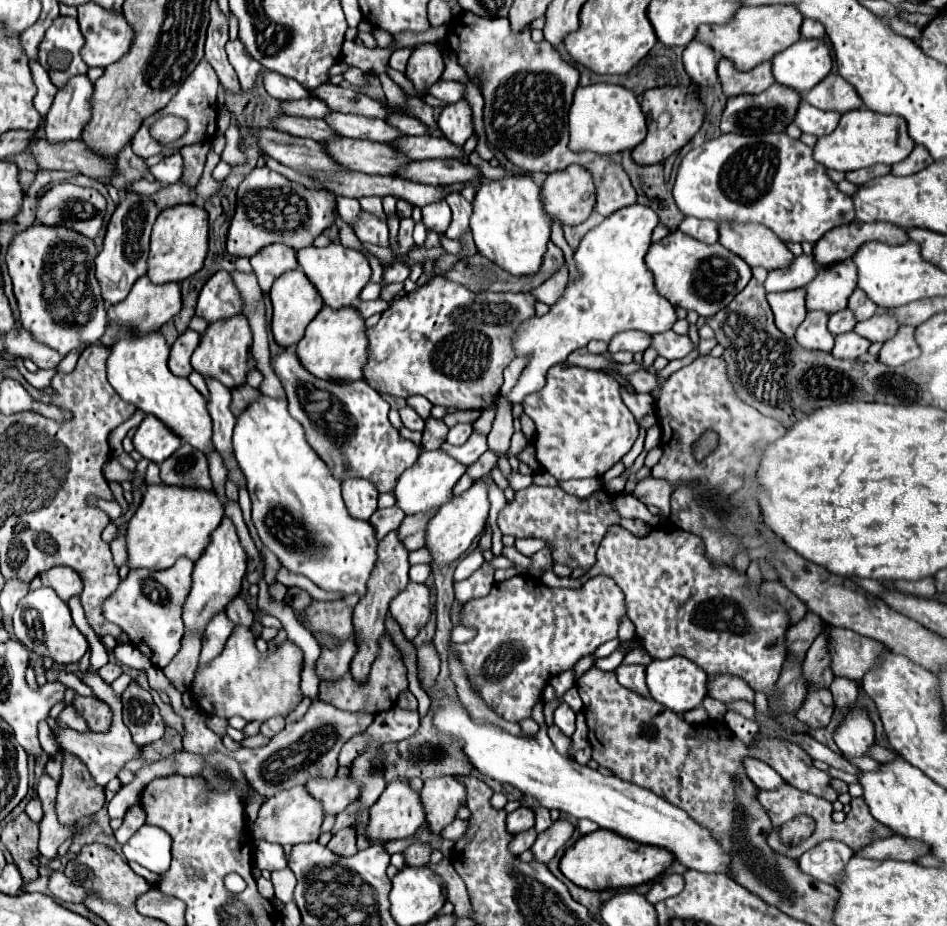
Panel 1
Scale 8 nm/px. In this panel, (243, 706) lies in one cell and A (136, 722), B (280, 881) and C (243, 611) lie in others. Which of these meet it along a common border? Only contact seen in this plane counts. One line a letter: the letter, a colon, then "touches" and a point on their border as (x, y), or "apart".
A: apart
B: apart
C: touches (242, 624)

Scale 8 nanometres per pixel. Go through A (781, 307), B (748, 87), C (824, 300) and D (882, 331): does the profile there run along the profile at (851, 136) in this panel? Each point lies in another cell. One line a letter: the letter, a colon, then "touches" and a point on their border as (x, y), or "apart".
A: apart
B: apart
C: apart
D: apart

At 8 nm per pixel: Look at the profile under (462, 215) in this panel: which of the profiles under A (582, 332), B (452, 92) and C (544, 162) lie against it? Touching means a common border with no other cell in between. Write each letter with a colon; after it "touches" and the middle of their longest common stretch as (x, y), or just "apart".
A: apart
B: apart
C: apart

